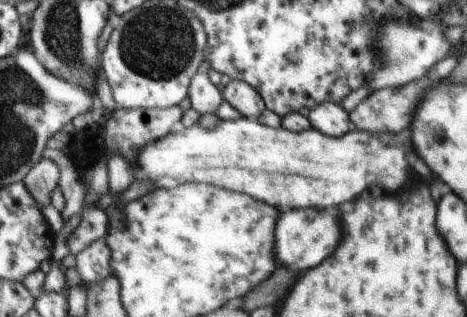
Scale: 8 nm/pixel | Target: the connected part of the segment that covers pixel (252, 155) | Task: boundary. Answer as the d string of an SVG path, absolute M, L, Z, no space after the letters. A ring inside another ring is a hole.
M244 117L237 121L219 120L216 128L212 130L206 130L197 123L190 128L179 127L146 147L141 152L139 162L132 166L139 180L155 181L160 187L166 186L168 189L186 182L206 182L250 194L258 200L266 200L268 204L274 204L282 208L282 212L286 212L292 208L342 206L346 202L354 202L354 198L358 198L358 194L362 194L370 186L378 186L384 192L396 192L408 180L410 164L406 162L406 156L410 152L412 146L408 138L404 146L392 146L382 142L378 134L370 134L356 128L342 138L330 138L314 128L294 134L284 126L272 128L256 122L255 119Z

